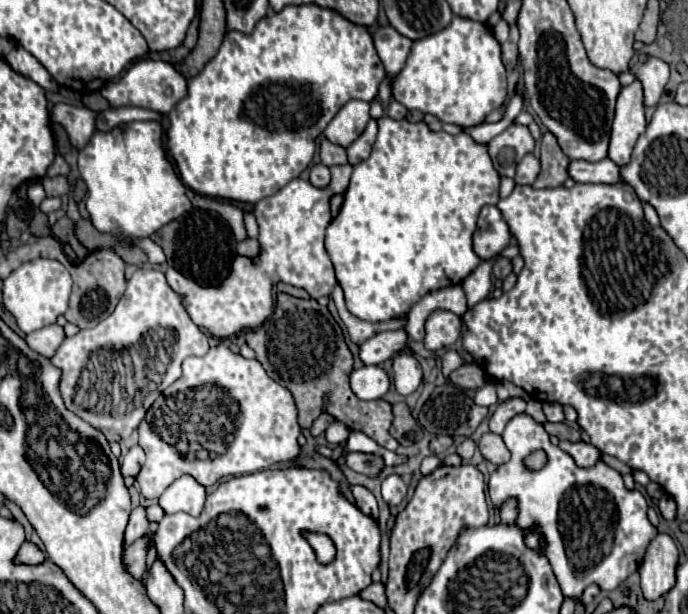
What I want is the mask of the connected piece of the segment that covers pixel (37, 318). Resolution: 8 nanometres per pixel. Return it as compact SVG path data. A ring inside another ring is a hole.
M38 258L24 262L4 280L2 300L4 300L4 308L16 318L20 330L24 334L30 334L44 326L56 324L56 318L62 316L68 308L70 290L72 290L70 272L58 260Z

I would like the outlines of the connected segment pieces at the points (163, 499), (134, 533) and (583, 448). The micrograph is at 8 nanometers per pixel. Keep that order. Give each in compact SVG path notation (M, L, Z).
M182 476L174 480L160 496L160 506L166 514L186 512L190 516L198 516L204 508L204 498L206 498L206 490L194 478Z
M138 506L138 508L132 510L132 514L130 514L130 522L128 522L126 532L124 532L124 548L128 548L134 540L138 540L146 530L148 530L146 512L144 512L142 506Z
M562 440L558 444L559 448L564 450L566 454L570 454L574 458L574 462L580 466L580 468L590 468L594 466L602 452L594 446L594 444L588 444L588 442L570 442L570 440Z

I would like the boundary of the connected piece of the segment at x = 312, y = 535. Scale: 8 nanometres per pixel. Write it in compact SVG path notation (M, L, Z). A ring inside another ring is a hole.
M306 532L306 538L310 540L310 544L314 544L314 552L316 552L318 560L322 560L322 564L328 564L330 560L334 560L334 544L328 536L322 536L316 532Z

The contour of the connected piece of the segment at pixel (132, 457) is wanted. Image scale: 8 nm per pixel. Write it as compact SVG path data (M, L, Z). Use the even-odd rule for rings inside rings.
M132 446L128 450L128 454L124 456L124 462L122 462L122 474L124 476L136 476L140 466L144 462L144 450L140 446Z

